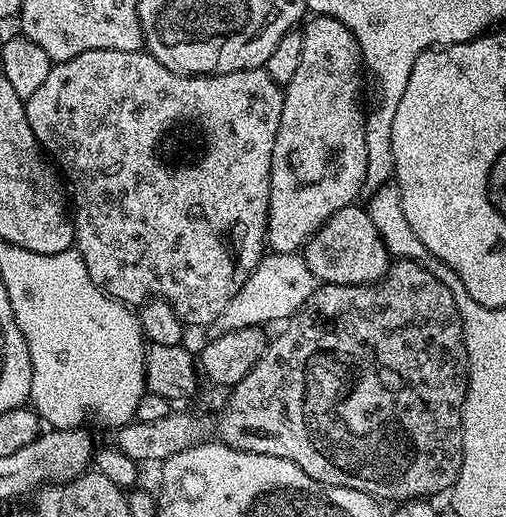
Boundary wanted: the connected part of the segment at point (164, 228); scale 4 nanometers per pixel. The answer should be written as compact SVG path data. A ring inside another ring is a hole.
M93 50L80 52L80 56L72 56L72 60L67 62L53 63L44 84L40 84L40 88L25 99L24 105L28 124L39 146L56 163L72 191L74 246L84 260L84 268L88 268L88 276L92 276L92 284L96 284L110 298L124 302L131 308L141 307L150 299L165 300L187 327L206 328L220 317L224 308L228 308L232 296L240 292L250 273L264 257L264 247L267 245L266 217L270 211L272 148L280 128L283 93L283 87L277 86L272 76L268 76L262 68L213 76L177 74L164 68L160 60L142 50Z

